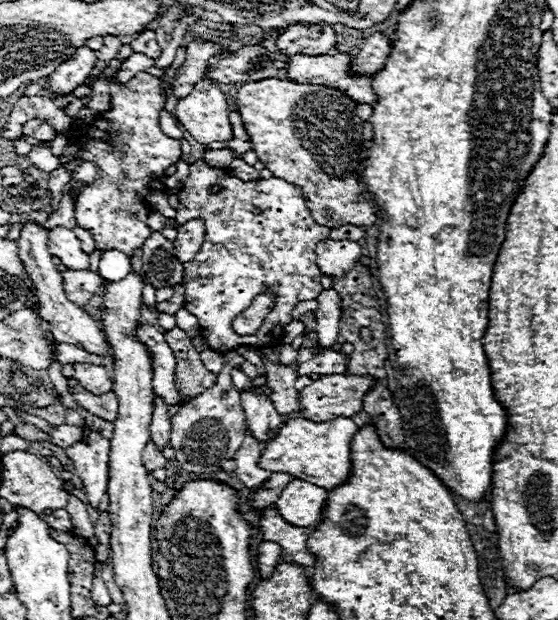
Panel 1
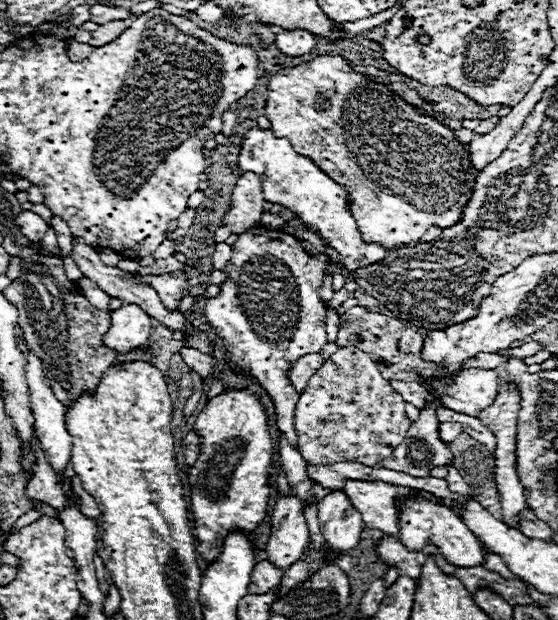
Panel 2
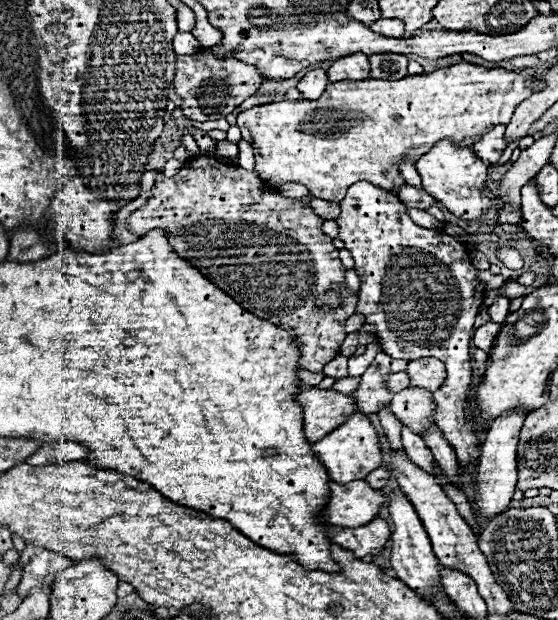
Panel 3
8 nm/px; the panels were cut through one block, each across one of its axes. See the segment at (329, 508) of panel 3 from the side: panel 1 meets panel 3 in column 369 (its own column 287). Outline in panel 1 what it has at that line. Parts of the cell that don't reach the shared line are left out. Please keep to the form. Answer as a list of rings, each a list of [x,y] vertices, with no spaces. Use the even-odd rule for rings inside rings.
[[[296,478],[278,496],[278,514],[292,526],[314,526],[320,522],[326,494],[324,488]]]

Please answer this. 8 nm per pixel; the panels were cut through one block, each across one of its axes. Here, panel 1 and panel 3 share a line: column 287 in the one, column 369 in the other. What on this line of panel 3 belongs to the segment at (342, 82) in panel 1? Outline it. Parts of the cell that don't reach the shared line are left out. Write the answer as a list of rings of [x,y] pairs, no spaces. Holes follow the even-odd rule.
[[[358,52],[352,56],[344,56],[334,60],[334,64],[328,68],[328,82],[340,82],[340,80],[366,80],[370,74],[368,56]]]

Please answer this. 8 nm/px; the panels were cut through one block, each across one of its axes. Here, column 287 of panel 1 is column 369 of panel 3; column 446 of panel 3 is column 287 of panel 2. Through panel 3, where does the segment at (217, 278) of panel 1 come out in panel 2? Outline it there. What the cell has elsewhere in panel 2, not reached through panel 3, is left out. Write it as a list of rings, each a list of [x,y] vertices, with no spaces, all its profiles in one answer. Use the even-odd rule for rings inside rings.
[[[250,228],[244,234],[240,234],[240,240],[236,244],[232,244],[232,260],[224,268],[226,282],[220,286],[222,288],[220,296],[210,298],[204,306],[204,316],[210,328],[230,348],[230,352],[226,352],[226,360],[230,360],[234,368],[250,372],[272,396],[278,430],[284,432],[292,448],[298,448],[298,438],[294,430],[294,410],[300,394],[294,390],[288,378],[288,370],[292,362],[296,362],[298,358],[306,354],[320,354],[322,346],[328,342],[324,330],[326,304],[320,300],[318,294],[326,266],[328,258],[324,254],[310,256],[294,236],[284,234],[280,230]]]

